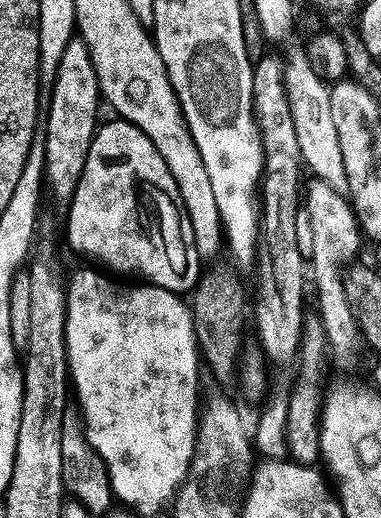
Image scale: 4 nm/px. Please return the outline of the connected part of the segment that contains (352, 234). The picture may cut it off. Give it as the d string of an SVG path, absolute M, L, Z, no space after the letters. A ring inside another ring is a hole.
M317 179L311 183L313 185L306 189L306 210L314 231L314 257L310 260L310 273L316 276L316 301L320 304L318 316L326 331L331 358L342 368L352 369L360 361L362 338L350 311L350 299L346 299L344 279L355 262L352 260L360 253L362 230L351 204L341 190Z

